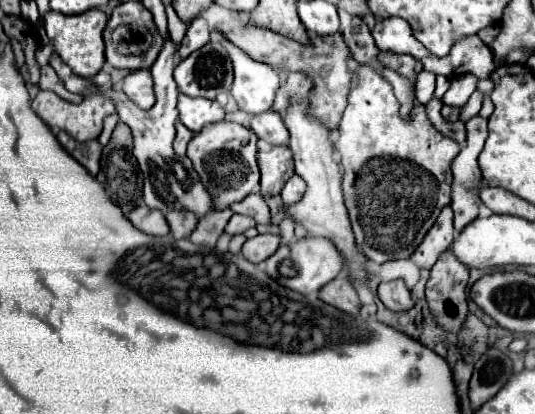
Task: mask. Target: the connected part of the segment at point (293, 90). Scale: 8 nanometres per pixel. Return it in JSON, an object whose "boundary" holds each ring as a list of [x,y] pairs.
{"boundary":[[[301,71],[297,73],[289,73],[287,83],[281,85],[277,97],[275,97],[275,105],[273,109],[283,113],[283,109],[289,105],[289,99],[307,99],[307,93],[313,89],[313,79]]]}

